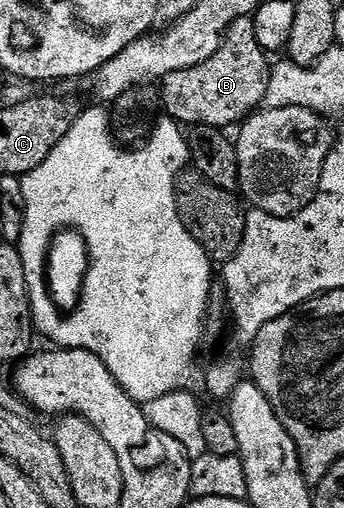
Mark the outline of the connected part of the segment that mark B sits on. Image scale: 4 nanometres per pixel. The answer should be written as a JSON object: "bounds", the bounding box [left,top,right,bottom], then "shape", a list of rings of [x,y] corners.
{"bounds":[158,16,270,128],"shape":[[[252,16],[234,20],[224,43],[218,52],[214,52],[214,56],[210,56],[210,60],[194,68],[182,68],[182,72],[170,72],[163,78],[158,86],[158,98],[167,117],[188,128],[229,128],[243,123],[261,109],[268,87],[270,58],[255,40],[254,22]]]}

